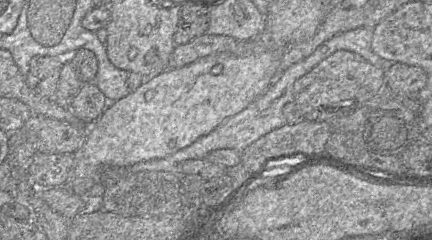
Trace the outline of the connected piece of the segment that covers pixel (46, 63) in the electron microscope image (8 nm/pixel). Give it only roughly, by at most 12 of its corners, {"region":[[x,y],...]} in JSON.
{"region":[[53,56],[30,60],[26,83],[53,98],[62,63]]}

